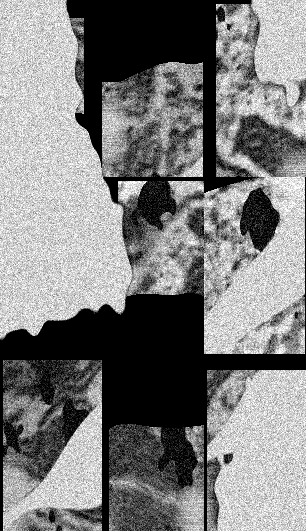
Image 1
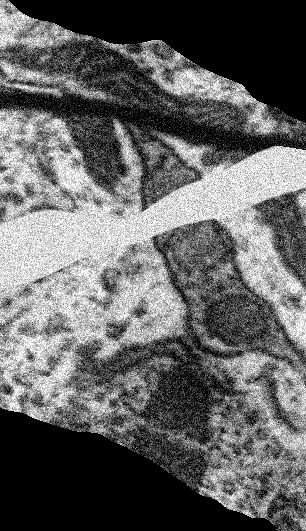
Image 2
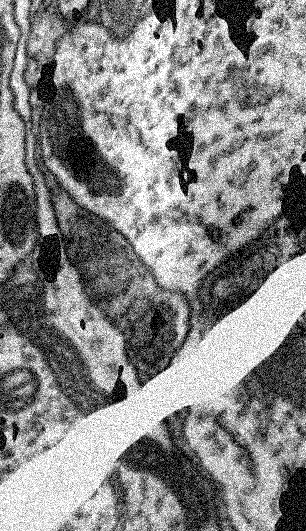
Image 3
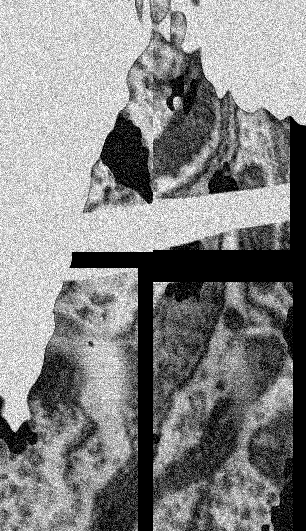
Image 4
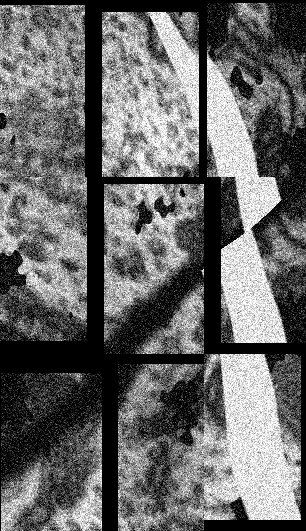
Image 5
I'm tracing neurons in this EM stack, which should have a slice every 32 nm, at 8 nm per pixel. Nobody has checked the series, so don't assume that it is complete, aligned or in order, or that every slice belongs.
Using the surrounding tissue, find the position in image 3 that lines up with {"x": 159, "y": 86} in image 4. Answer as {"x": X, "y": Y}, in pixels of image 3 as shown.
{"x": 104, "y": 115}

